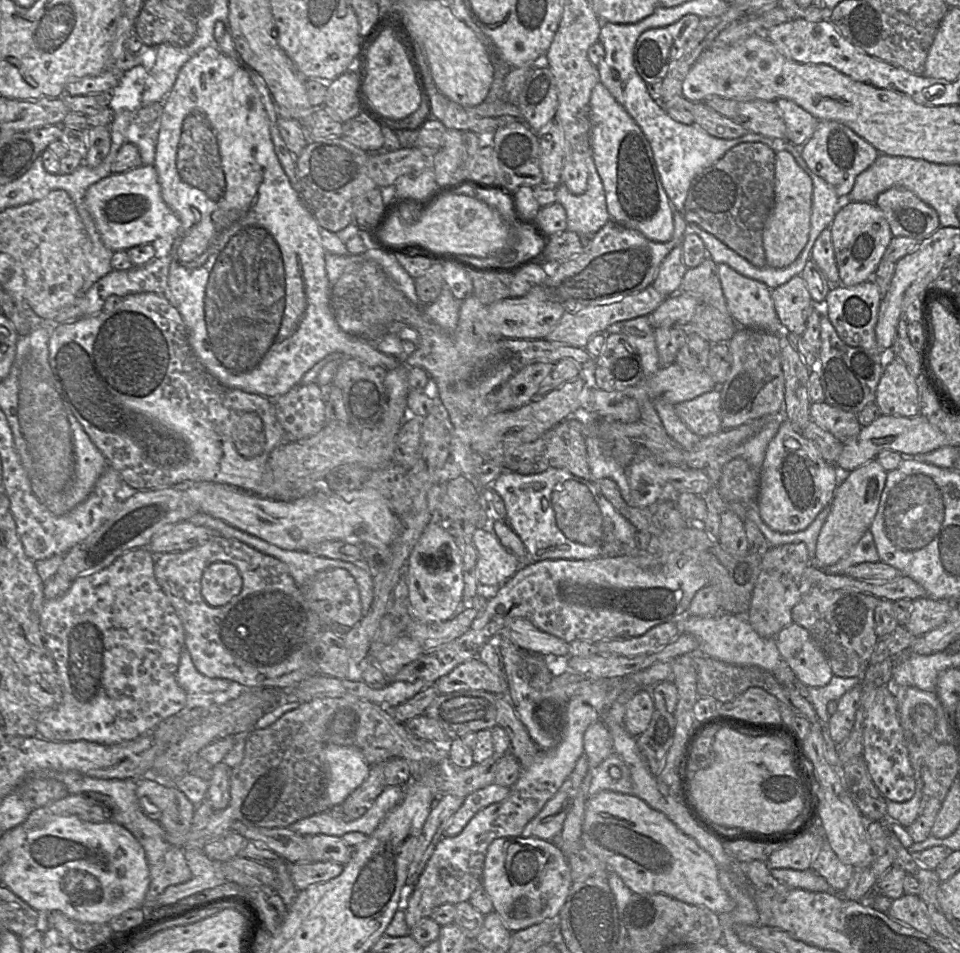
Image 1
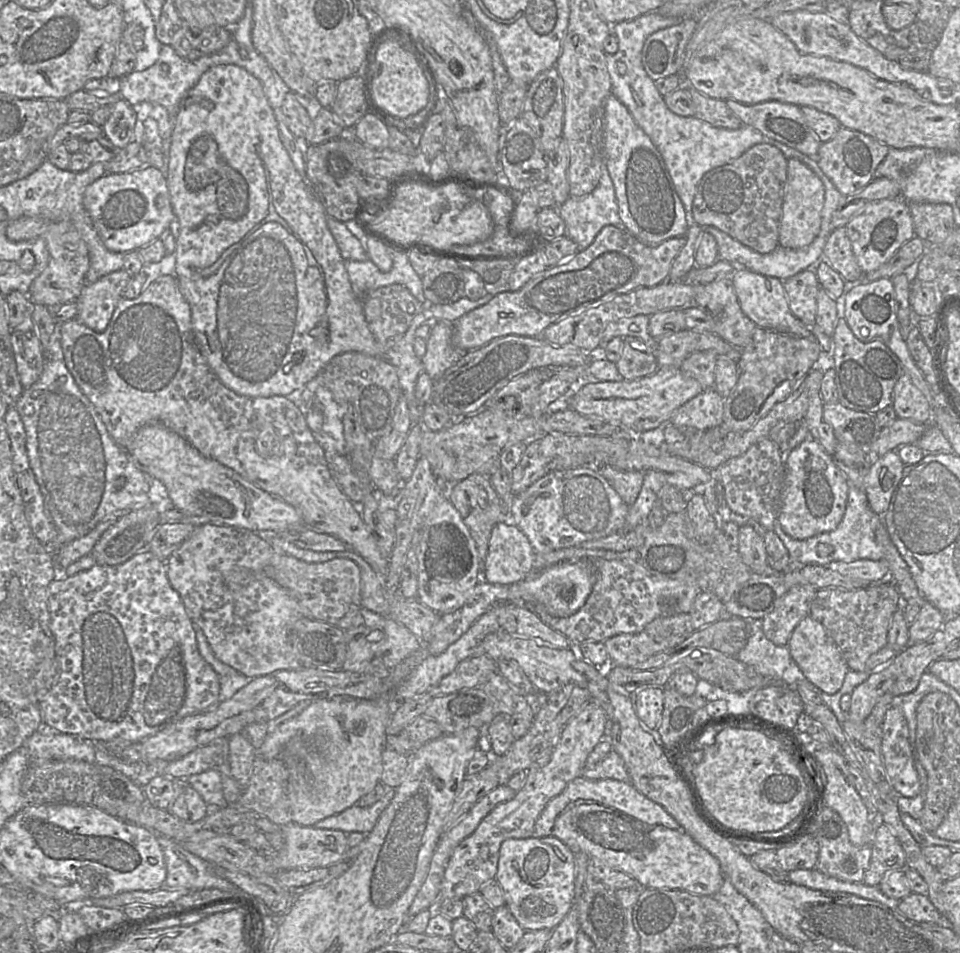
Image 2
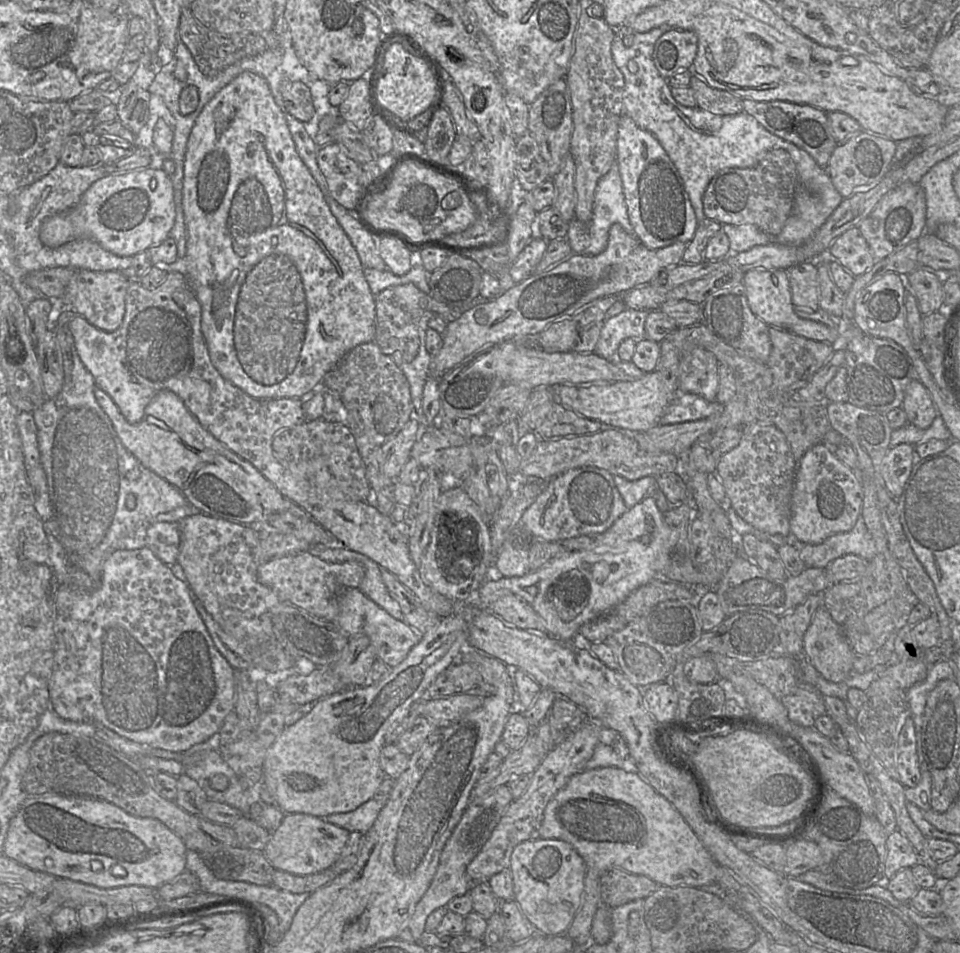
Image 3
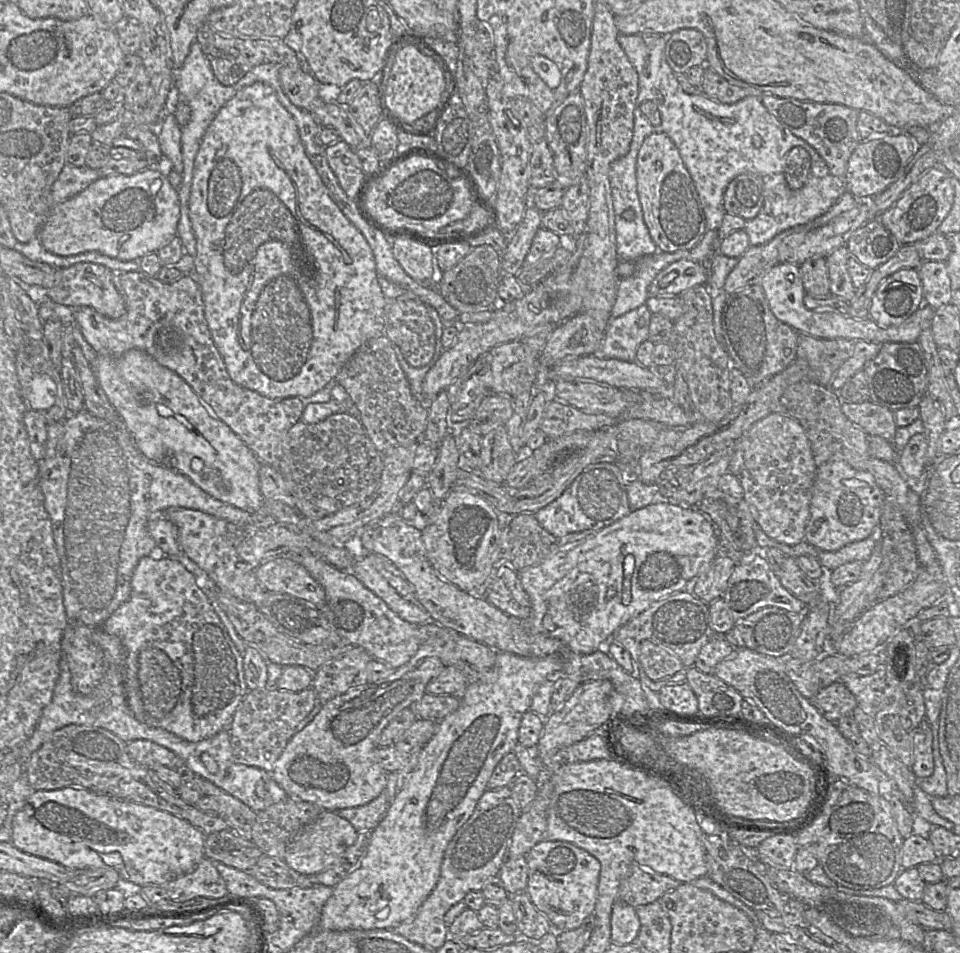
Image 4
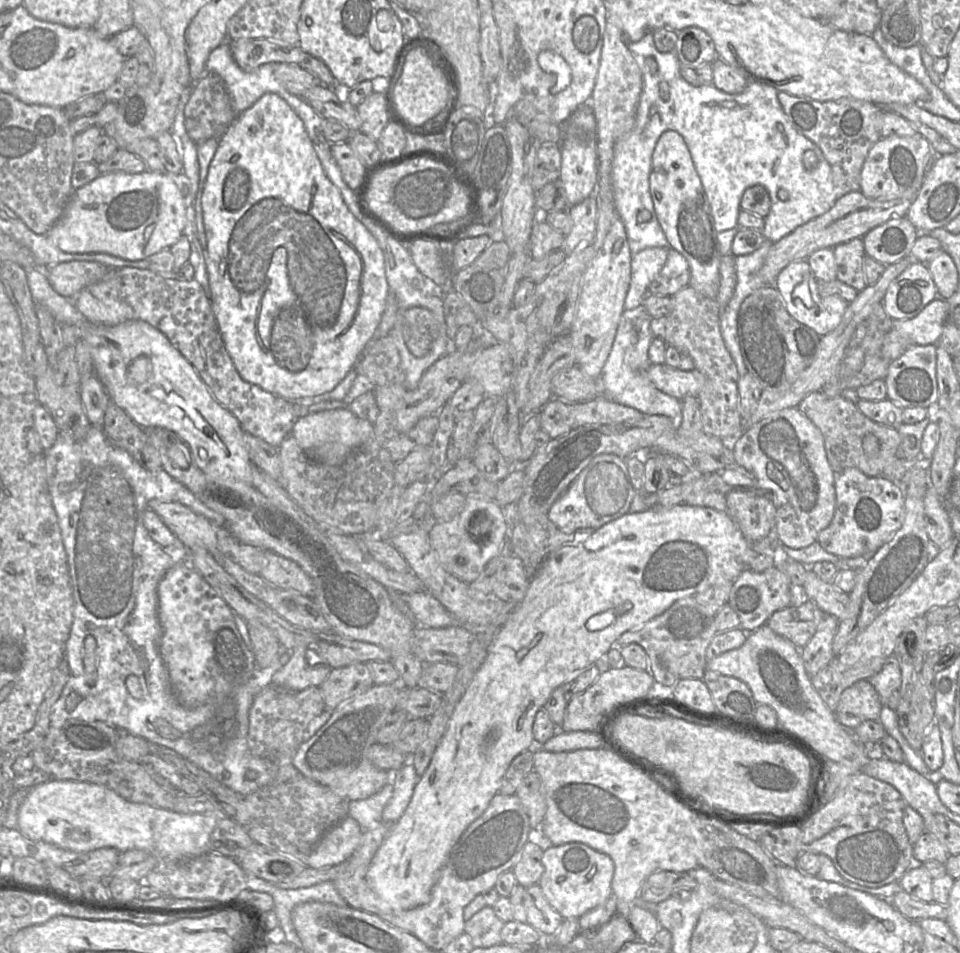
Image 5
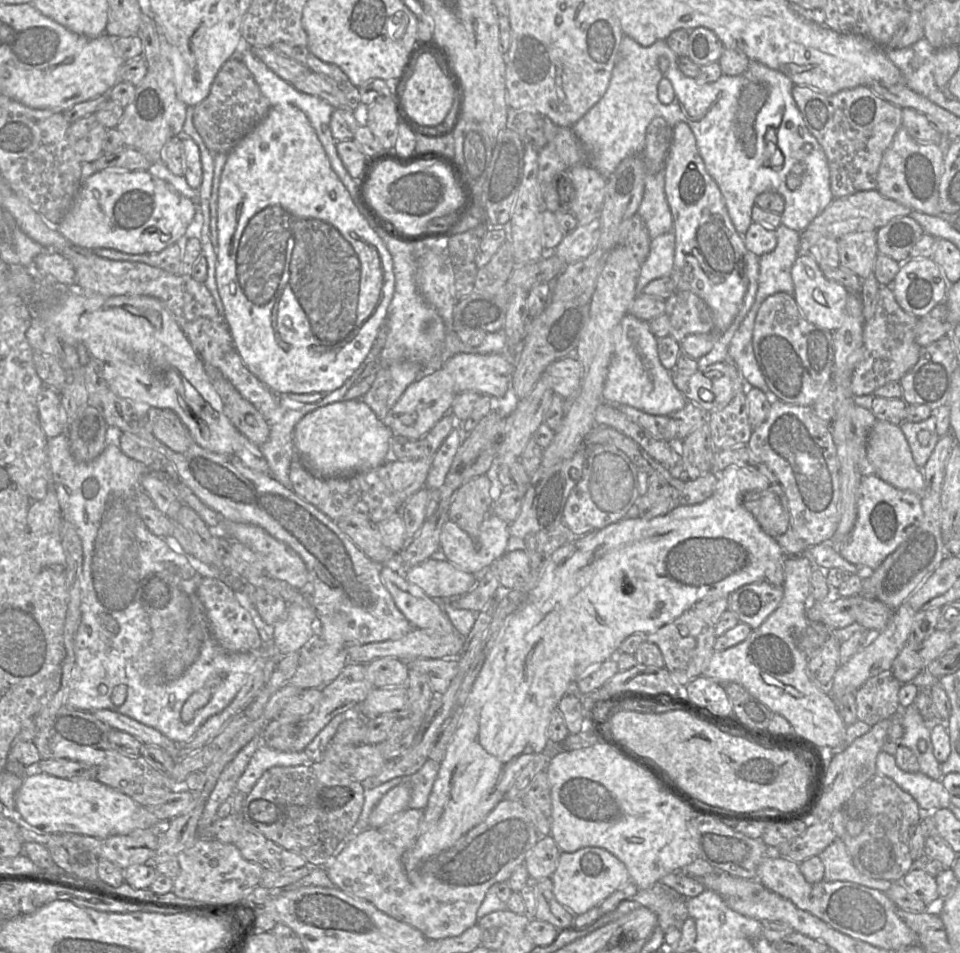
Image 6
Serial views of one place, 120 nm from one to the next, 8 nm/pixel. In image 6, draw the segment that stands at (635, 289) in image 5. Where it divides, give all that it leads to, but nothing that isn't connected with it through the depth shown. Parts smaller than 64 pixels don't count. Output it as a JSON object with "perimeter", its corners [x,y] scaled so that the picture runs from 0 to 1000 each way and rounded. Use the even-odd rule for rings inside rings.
{"perimeter":[[[701,241],[679,251],[676,267],[667,278],[663,310],[669,308],[671,301],[678,295],[700,288],[702,269],[703,246]]]}

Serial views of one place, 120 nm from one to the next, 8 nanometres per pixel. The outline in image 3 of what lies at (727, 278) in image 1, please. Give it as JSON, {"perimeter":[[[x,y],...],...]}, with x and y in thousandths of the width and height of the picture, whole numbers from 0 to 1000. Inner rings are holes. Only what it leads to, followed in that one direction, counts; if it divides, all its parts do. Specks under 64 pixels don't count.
{"perimeter":[[[783,282],[775,286],[773,299],[776,301],[779,320],[782,326],[802,343],[820,346],[829,352],[853,359],[871,360],[874,355],[872,344],[866,344],[855,338],[831,332],[825,317],[820,283]]]}

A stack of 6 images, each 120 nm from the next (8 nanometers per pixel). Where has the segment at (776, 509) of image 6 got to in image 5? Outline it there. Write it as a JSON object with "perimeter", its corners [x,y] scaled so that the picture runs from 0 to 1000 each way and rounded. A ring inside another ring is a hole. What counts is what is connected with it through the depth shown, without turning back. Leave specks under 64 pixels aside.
{"perimeter":[[[765,511],[756,519],[759,541],[782,572],[799,563],[806,553],[807,531],[803,519],[789,519]]]}

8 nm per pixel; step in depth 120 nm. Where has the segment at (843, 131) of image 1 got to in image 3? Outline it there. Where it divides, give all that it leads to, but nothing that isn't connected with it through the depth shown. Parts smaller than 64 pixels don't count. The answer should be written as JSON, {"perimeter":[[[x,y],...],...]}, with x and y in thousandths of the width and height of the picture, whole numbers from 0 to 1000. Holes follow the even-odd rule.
{"perimeter":[[[898,137],[883,148],[873,151],[860,175],[869,196],[878,208],[897,199],[904,199],[930,175],[933,149]]]}

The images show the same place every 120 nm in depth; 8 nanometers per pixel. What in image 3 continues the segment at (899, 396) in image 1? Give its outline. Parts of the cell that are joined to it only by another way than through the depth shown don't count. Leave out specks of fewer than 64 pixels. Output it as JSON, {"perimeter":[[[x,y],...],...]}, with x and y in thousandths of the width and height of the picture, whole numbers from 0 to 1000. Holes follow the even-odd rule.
{"perimeter":[[[956,398],[945,404],[939,428],[945,435],[946,444],[959,450],[967,449],[977,437],[968,411]]]}

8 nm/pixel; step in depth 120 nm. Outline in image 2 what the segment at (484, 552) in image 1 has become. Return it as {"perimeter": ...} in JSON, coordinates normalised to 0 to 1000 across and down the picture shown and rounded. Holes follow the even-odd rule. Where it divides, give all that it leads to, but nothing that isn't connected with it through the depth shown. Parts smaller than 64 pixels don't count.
{"perimeter":[[[530,546],[519,549],[511,557],[502,609],[530,614],[547,608],[556,598],[557,581],[541,553]]]}

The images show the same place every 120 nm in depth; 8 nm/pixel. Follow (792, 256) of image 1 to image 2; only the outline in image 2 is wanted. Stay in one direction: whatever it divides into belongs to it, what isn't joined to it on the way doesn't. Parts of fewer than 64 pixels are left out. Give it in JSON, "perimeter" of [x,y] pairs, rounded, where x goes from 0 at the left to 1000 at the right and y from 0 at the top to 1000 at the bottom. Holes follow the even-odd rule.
{"perimeter":[[[821,167],[810,257],[823,261],[843,257],[853,243],[857,213],[858,197],[855,189],[831,167]]]}

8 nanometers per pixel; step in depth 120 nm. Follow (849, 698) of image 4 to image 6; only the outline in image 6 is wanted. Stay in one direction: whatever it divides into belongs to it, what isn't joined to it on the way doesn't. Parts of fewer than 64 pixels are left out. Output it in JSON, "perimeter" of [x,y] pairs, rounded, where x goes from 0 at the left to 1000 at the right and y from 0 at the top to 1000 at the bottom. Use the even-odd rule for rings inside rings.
{"perimeter":[[[923,703],[904,712],[892,726],[893,753],[906,762],[928,753],[938,746],[936,724],[940,717],[931,709],[929,703]]]}

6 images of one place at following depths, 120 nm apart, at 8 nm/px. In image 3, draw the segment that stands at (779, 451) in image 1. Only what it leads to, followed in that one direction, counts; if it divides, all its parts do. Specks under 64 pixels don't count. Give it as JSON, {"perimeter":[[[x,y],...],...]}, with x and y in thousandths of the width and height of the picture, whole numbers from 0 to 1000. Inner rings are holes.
{"perimeter":[[[858,466],[844,470],[831,484],[824,523],[823,561],[841,571],[854,571],[863,563],[885,557],[897,540],[900,516],[889,493],[876,485]]]}

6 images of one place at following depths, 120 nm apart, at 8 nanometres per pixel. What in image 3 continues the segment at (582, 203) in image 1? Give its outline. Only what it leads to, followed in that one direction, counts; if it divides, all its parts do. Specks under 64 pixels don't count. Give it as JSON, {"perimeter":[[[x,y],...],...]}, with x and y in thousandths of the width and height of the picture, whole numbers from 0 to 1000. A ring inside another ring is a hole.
{"perimeter":[[[642,170],[639,171],[634,179],[622,193],[616,231],[607,233],[598,229],[593,233],[590,251],[593,254],[597,265],[605,268],[623,268],[628,264],[632,257],[634,240],[641,234],[646,235],[652,244],[663,249],[661,242],[655,232],[648,188]]]}

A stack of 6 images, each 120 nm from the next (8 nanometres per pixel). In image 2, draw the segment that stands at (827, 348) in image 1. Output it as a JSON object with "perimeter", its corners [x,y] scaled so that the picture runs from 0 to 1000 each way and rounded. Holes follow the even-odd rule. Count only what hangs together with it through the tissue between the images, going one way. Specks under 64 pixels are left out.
{"perimeter":[[[879,334],[873,335],[866,356],[873,422],[884,429],[903,433],[927,426],[931,405],[943,391],[935,374],[916,357],[896,358]]]}

